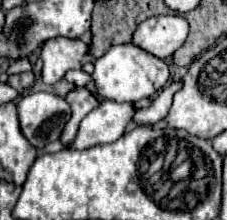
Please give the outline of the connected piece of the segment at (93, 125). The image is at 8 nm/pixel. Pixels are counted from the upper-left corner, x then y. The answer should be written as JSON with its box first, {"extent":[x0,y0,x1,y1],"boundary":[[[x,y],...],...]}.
{"extent":[69,99,135,149],"boundary":[[[103,99],[91,113],[83,117],[69,149],[89,149],[117,141],[129,125],[135,109],[131,103],[113,103]]]}

